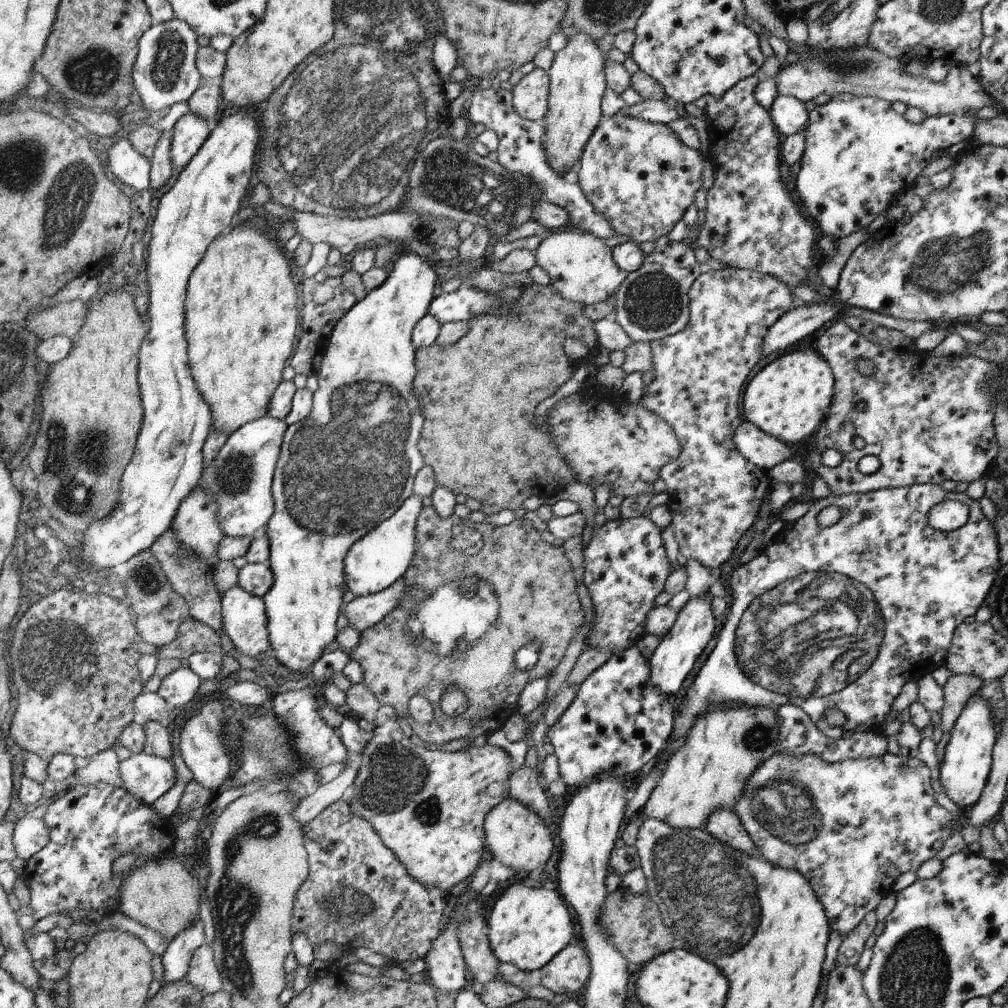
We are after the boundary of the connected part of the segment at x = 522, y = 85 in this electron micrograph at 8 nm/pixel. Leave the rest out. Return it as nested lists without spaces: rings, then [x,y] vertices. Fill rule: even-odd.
[[[535,67],[511,91],[514,110],[531,121],[544,118],[549,110],[550,90],[550,72]]]

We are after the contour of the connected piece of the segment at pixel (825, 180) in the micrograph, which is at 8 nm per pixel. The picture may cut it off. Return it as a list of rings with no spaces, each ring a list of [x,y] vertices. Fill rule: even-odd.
[[[850,93],[834,95],[828,103],[811,111],[811,123],[805,128],[805,149],[797,176],[796,192],[807,215],[816,220],[826,235],[841,239],[860,229],[866,229],[878,214],[882,214],[902,188],[910,186],[916,176],[929,165],[932,154],[950,148],[975,134],[978,119],[991,119],[998,114],[994,107],[984,107],[976,114],[928,115],[918,126],[906,122],[892,109],[892,102],[878,97],[859,97]]]

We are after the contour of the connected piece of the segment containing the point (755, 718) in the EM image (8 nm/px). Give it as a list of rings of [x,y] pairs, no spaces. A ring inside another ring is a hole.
[[[715,705],[709,709],[706,715],[702,715],[696,722],[695,726],[687,734],[687,743],[683,744],[664,764],[664,769],[661,778],[657,782],[657,786],[651,792],[651,795],[642,810],[648,819],[658,819],[664,821],[666,824],[672,825],[672,828],[677,829],[700,829],[711,818],[711,814],[720,809],[728,809],[736,813],[736,803],[739,803],[739,798],[746,790],[748,779],[754,774],[755,770],[765,761],[774,756],[779,750],[779,724],[776,710],[764,707],[747,707],[741,705],[740,707],[716,707]]]

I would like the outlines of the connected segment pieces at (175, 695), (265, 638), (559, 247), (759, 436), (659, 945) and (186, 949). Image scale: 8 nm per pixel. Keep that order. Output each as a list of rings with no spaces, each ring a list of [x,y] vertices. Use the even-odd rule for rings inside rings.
[[[179,667],[161,680],[157,693],[171,706],[180,708],[198,696],[200,678],[190,668]]]
[[[237,584],[221,595],[221,615],[223,616],[223,632],[231,638],[236,650],[256,658],[270,656],[272,648],[263,597],[254,596]]]
[[[573,227],[552,232],[535,250],[535,256],[537,265],[548,272],[550,284],[566,300],[580,302],[584,306],[610,300],[629,273],[616,264],[613,242]]]
[[[744,421],[739,426],[734,439],[746,459],[763,471],[770,471],[792,456],[789,445],[766,434],[750,421]]]
[[[622,886],[608,895],[607,903],[603,906],[600,926],[611,937],[612,944],[627,957],[629,964],[635,969],[675,946],[674,937],[663,923],[658,905],[647,892],[635,895]]]
[[[200,920],[184,929],[168,944],[168,948],[161,954],[164,977],[162,984],[175,983],[185,978],[194,952],[205,944],[204,929]]]

